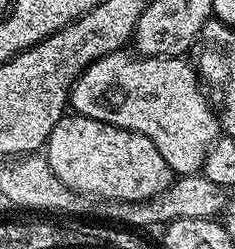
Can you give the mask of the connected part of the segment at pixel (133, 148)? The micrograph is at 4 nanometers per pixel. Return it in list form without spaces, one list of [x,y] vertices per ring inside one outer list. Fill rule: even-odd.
[[[66,115],[55,123],[47,142],[51,171],[76,193],[106,197],[106,202],[146,201],[162,193],[175,174],[167,167],[167,159],[159,155],[159,147],[135,131],[120,129],[99,119]]]

